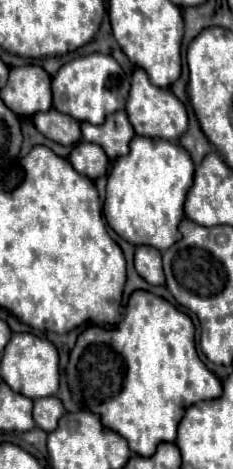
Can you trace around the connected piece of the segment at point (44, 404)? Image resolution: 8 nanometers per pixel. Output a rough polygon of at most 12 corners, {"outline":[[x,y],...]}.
{"outline":[[57,396],[35,400],[33,418],[39,428],[51,432],[63,416]]}

